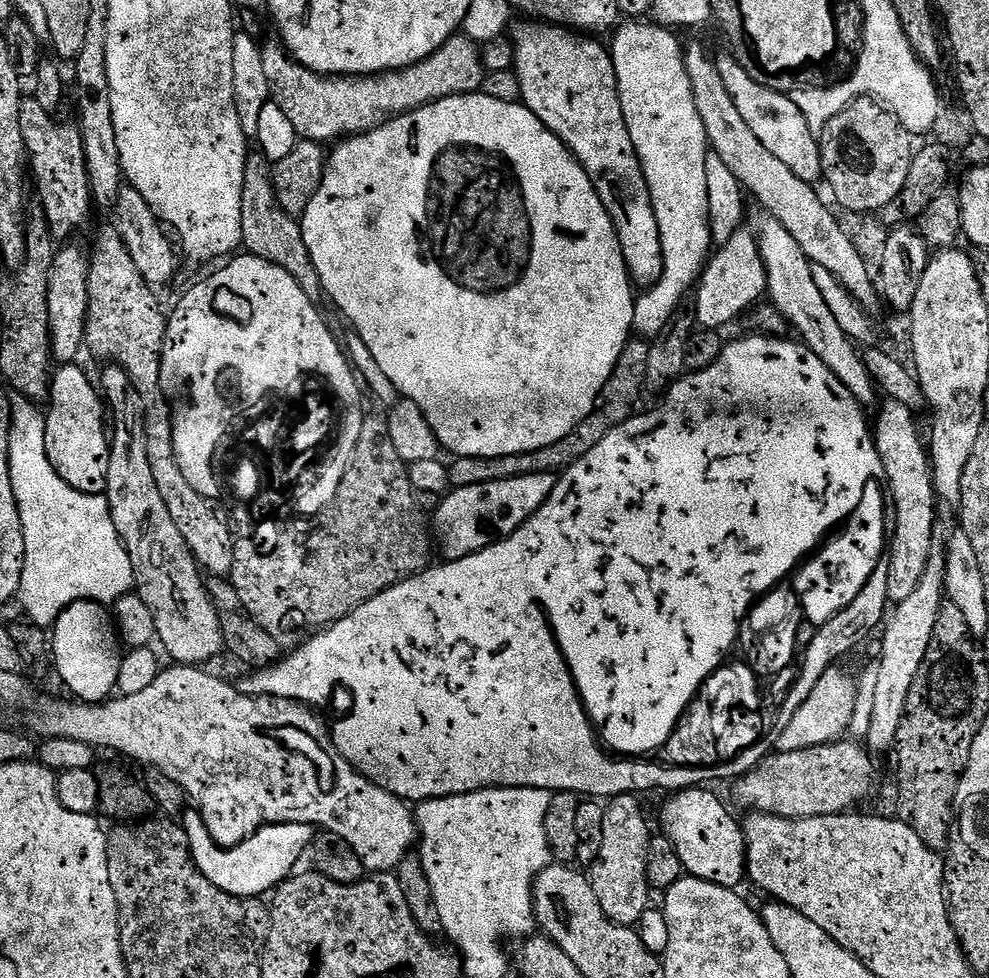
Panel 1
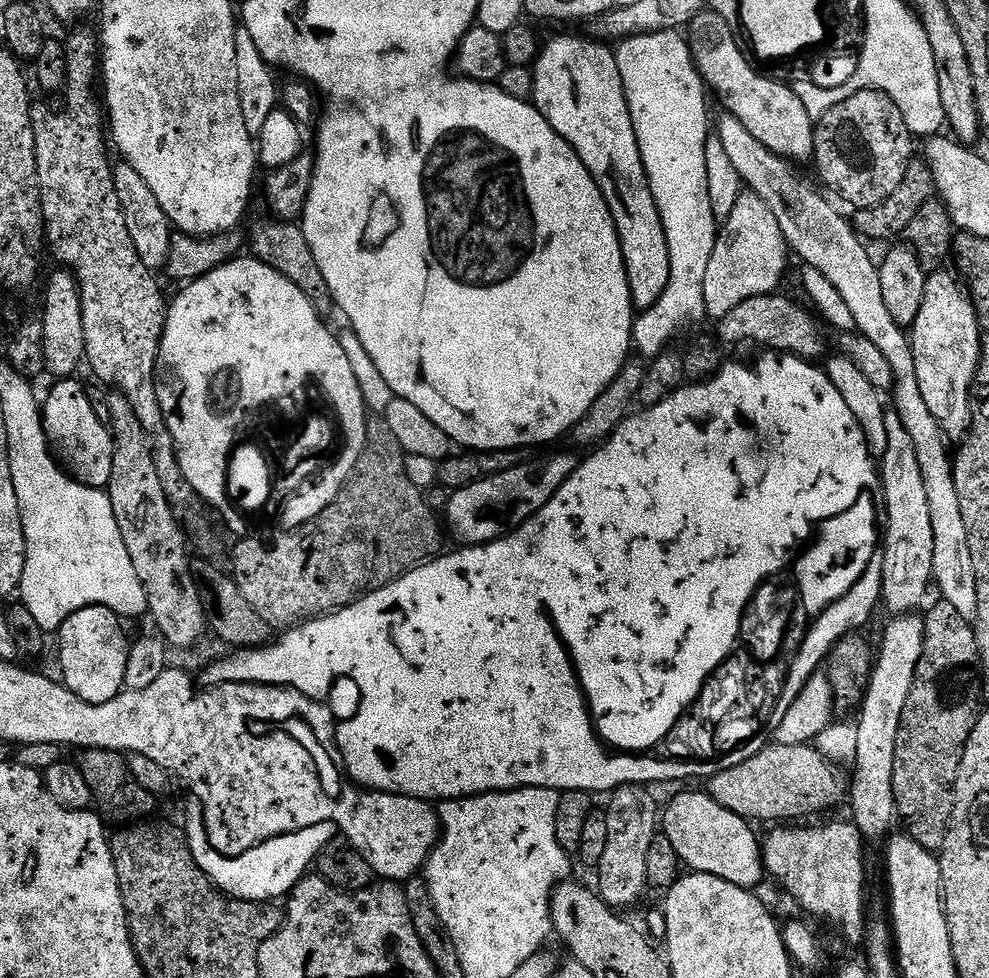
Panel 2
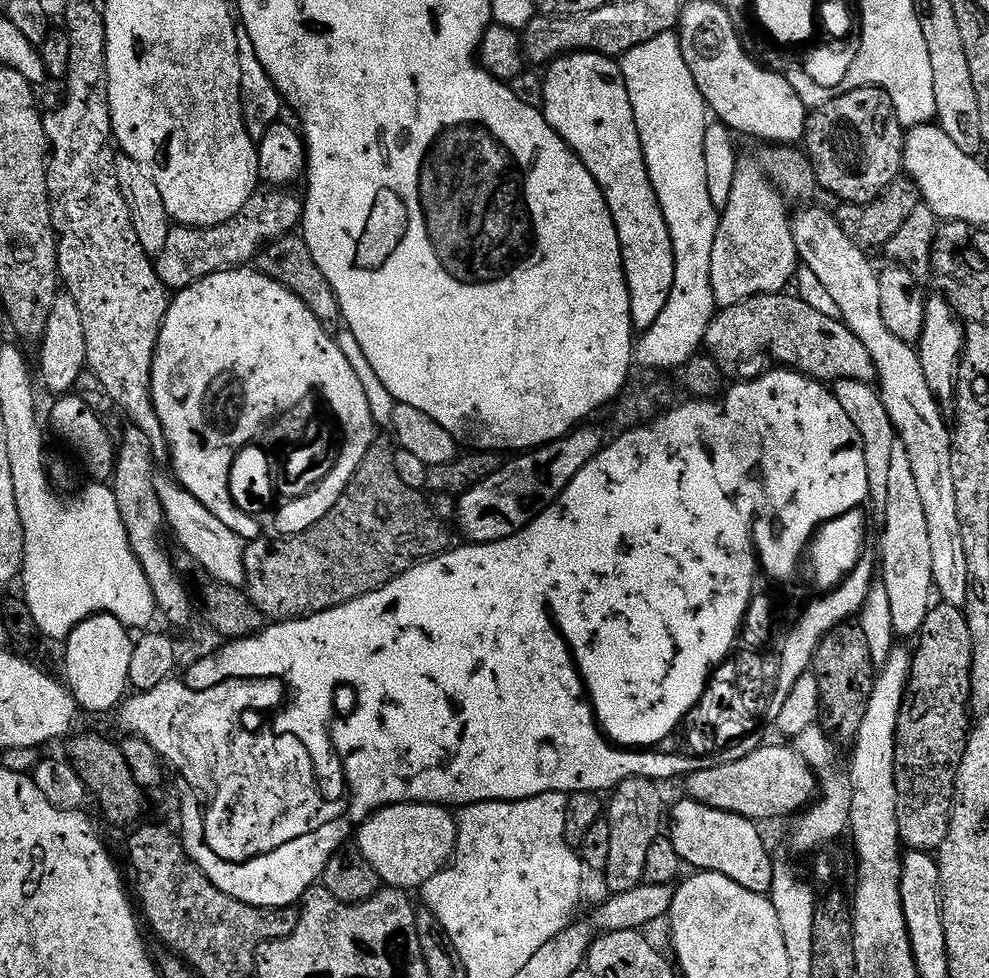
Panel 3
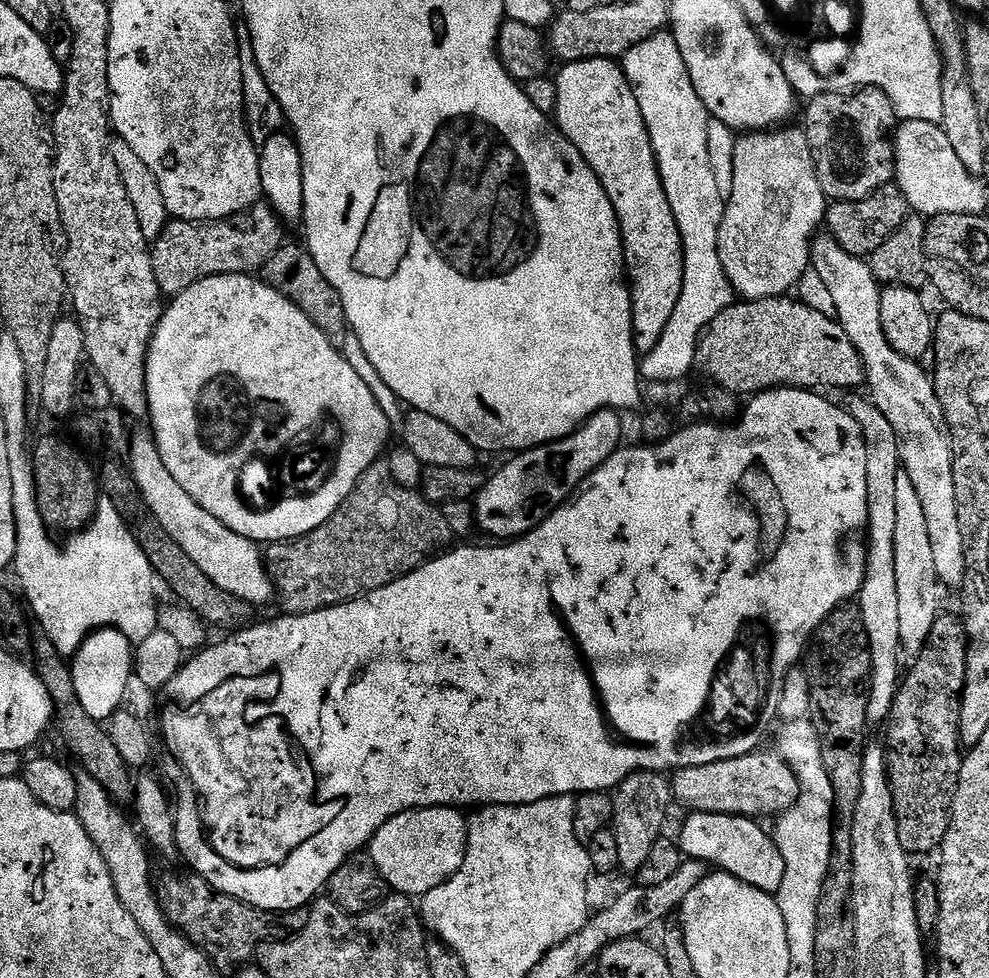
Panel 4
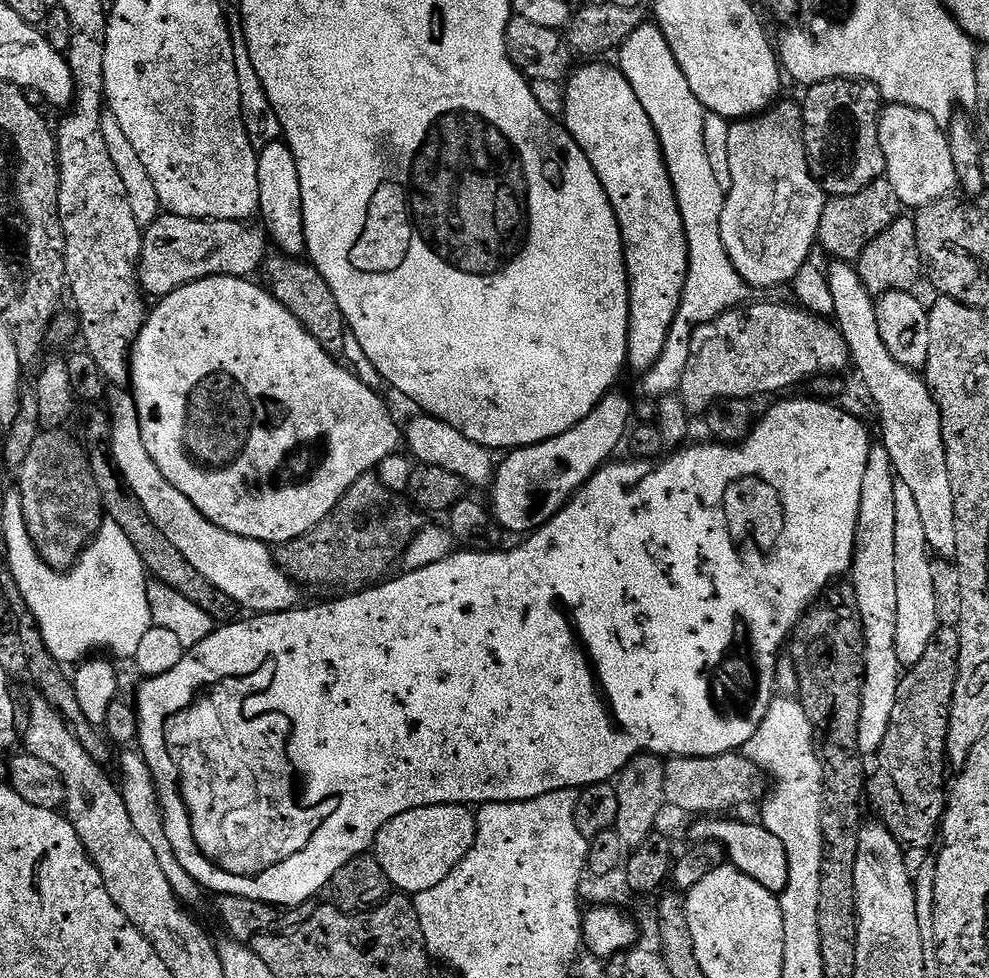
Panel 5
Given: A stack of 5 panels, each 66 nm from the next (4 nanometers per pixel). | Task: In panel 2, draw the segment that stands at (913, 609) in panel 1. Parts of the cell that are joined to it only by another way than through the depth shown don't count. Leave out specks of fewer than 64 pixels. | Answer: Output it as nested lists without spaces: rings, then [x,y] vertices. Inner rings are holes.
[[[900,614],[892,618],[884,628],[880,648],[878,644],[872,677],[864,692],[864,701],[858,709],[858,754],[854,765],[856,778],[852,778],[850,782],[850,820],[856,825],[861,836],[869,841],[876,840],[879,836],[887,837],[893,831],[892,820],[894,824],[897,819],[894,798],[894,750],[902,722],[902,710],[906,710],[906,698],[910,698],[910,686],[914,686],[914,674],[918,670],[918,662],[923,653],[924,616]]]

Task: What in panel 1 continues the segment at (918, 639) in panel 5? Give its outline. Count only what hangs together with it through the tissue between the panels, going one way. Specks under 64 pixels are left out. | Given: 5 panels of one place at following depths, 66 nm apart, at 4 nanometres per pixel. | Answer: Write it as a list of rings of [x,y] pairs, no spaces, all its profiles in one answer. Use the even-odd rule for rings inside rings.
[[[881,399],[878,404],[880,413],[874,416],[874,439],[876,449],[882,458],[886,492],[896,503],[896,525],[890,528],[890,558],[887,589],[889,601],[899,602],[910,598],[922,573],[926,570],[926,558],[930,558],[932,530],[938,515],[936,491],[932,485],[932,466],[930,452],[920,441],[920,432],[916,429],[917,417],[902,402]]]

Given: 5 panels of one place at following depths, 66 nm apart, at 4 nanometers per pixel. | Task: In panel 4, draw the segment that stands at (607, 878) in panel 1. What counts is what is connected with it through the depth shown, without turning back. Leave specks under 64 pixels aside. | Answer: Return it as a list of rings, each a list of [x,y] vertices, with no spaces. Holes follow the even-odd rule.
[[[635,772],[614,789],[610,830],[618,844],[619,871],[634,874],[646,862],[654,842],[662,839],[668,803],[673,803],[672,785],[667,775],[658,772]]]

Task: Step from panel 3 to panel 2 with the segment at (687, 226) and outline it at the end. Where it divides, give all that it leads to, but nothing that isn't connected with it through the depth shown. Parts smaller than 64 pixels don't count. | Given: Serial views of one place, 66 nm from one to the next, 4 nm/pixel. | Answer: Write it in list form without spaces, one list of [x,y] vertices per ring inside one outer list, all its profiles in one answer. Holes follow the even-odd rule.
[[[679,31],[651,32],[619,41],[614,51],[618,74],[622,74],[626,102],[630,106],[630,118],[634,122],[634,134],[638,138],[638,150],[642,154],[642,166],[646,166],[646,178],[650,182],[658,214],[662,214],[666,246],[670,246],[670,282],[662,298],[658,298],[654,307],[643,309],[635,317],[632,326],[635,351],[640,351],[647,358],[655,358],[669,351],[671,344],[668,343],[683,330],[684,324],[705,319],[706,270],[710,266],[710,254],[714,254],[718,222],[730,216],[744,185],[723,149],[722,140],[714,134],[710,135],[708,100],[704,97],[706,85],[696,63],[692,61],[687,39]]]

